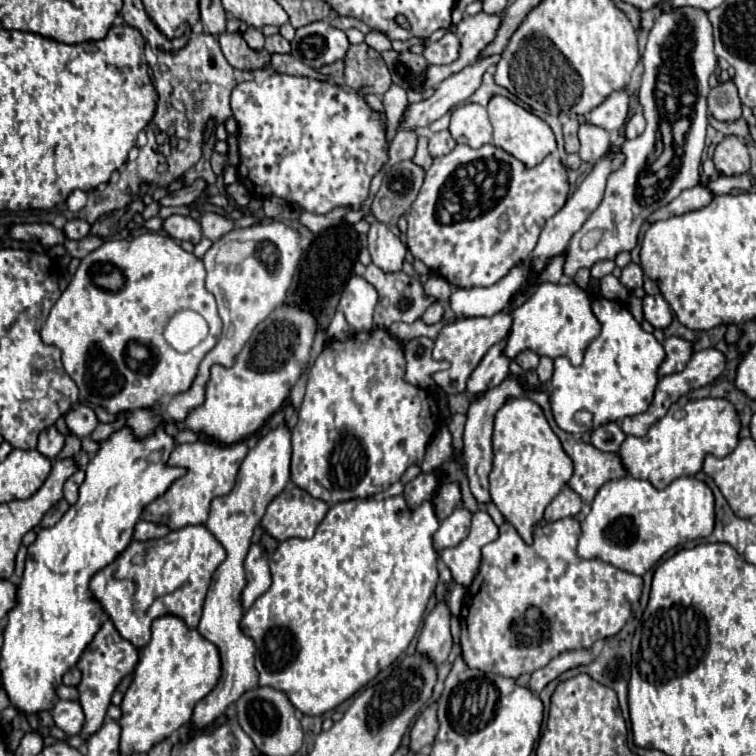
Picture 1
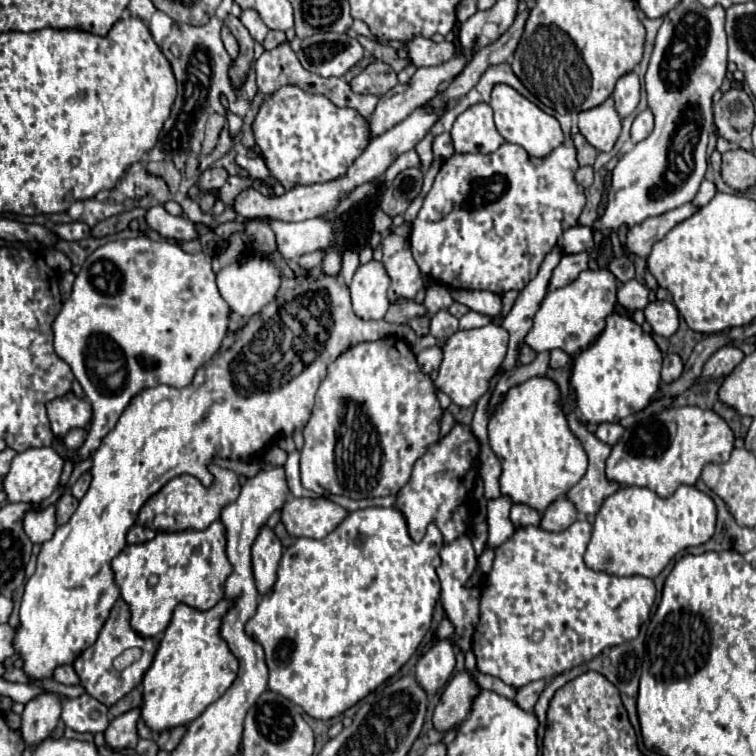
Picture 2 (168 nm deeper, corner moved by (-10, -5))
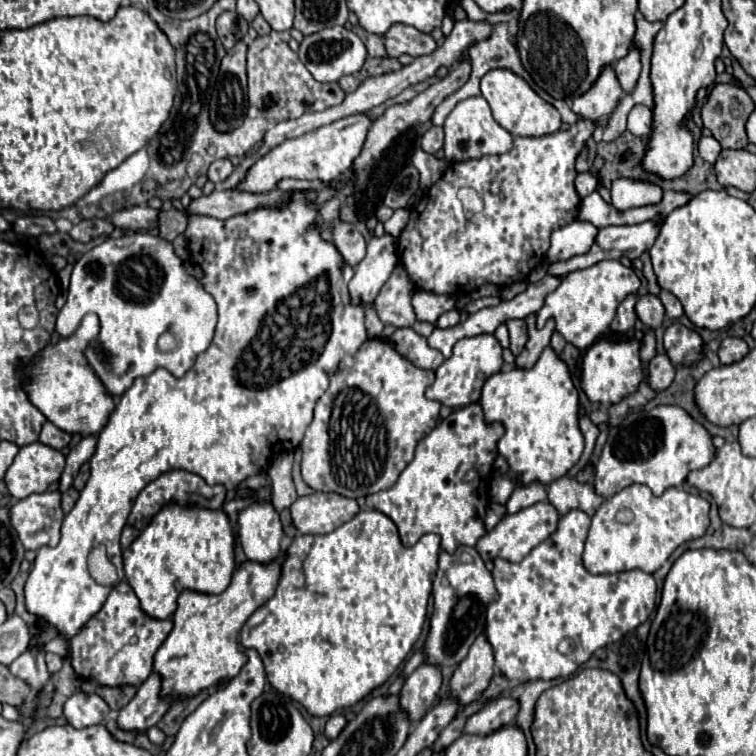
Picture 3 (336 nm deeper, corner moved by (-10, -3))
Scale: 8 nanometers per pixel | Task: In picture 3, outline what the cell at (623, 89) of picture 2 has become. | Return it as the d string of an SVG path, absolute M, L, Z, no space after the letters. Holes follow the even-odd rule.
M633 45L631 51L623 59L613 63L617 79L619 79L625 93L631 93L637 85L637 79L639 79L639 73L641 73L641 59L639 57L641 57L641 51Z

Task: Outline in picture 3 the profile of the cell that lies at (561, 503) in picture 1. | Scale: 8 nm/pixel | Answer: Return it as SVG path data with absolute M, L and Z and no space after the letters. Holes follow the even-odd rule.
M547 501L535 503L527 509L521 509L519 513L505 515L491 531L487 531L479 539L479 543L475 547L477 547L479 555L483 557L483 561L493 561L497 557L507 559L507 561L519 561L519 559L523 559L523 555L527 555L527 551L531 551L543 539L547 539L555 531L557 523L559 523L559 515L557 515L555 507L551 507Z

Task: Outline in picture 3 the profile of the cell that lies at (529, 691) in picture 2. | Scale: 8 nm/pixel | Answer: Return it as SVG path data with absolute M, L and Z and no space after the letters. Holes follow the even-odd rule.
M499 697L497 701L489 701L481 711L467 719L465 733L469 735L487 735L487 731L495 731L495 727L507 727L515 723L515 715L519 711L517 699Z

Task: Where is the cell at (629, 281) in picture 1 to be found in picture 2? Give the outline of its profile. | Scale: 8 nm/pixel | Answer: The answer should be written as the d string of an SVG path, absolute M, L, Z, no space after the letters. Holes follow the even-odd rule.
M631 279L619 287L617 301L627 311L635 311L635 309L645 309L645 305L649 303L647 295L649 295L649 289L643 283L639 283L637 279Z

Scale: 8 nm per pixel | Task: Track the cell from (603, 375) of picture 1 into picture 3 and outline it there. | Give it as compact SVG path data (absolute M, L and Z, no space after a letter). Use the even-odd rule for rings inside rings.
M605 337L597 341L583 357L581 387L591 401L603 407L611 407L613 403L619 403L625 395L631 395L641 381L643 381L643 363L639 359L639 341L635 339L627 341Z

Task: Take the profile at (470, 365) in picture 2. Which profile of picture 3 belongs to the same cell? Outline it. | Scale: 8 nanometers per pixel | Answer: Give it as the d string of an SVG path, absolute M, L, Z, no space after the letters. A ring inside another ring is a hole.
M477 335L465 337L455 343L453 355L435 371L435 383L427 389L427 399L435 399L447 407L465 407L469 403L477 403L481 397L481 387L487 377L495 375L503 367L501 345L493 335Z

